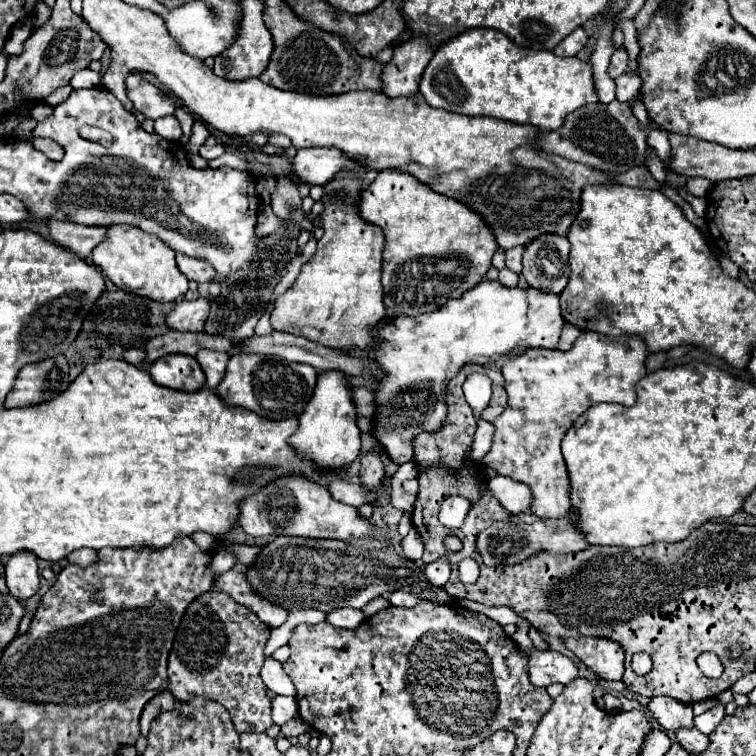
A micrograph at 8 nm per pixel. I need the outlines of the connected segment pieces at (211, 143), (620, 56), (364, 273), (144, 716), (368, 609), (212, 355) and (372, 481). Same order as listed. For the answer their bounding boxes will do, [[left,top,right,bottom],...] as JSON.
[[199,137,225,161],[609,47,629,79],[271,171,385,349],[141,691,175,735],[363,596,390,619],[195,351,231,389],[361,447,383,489]]

